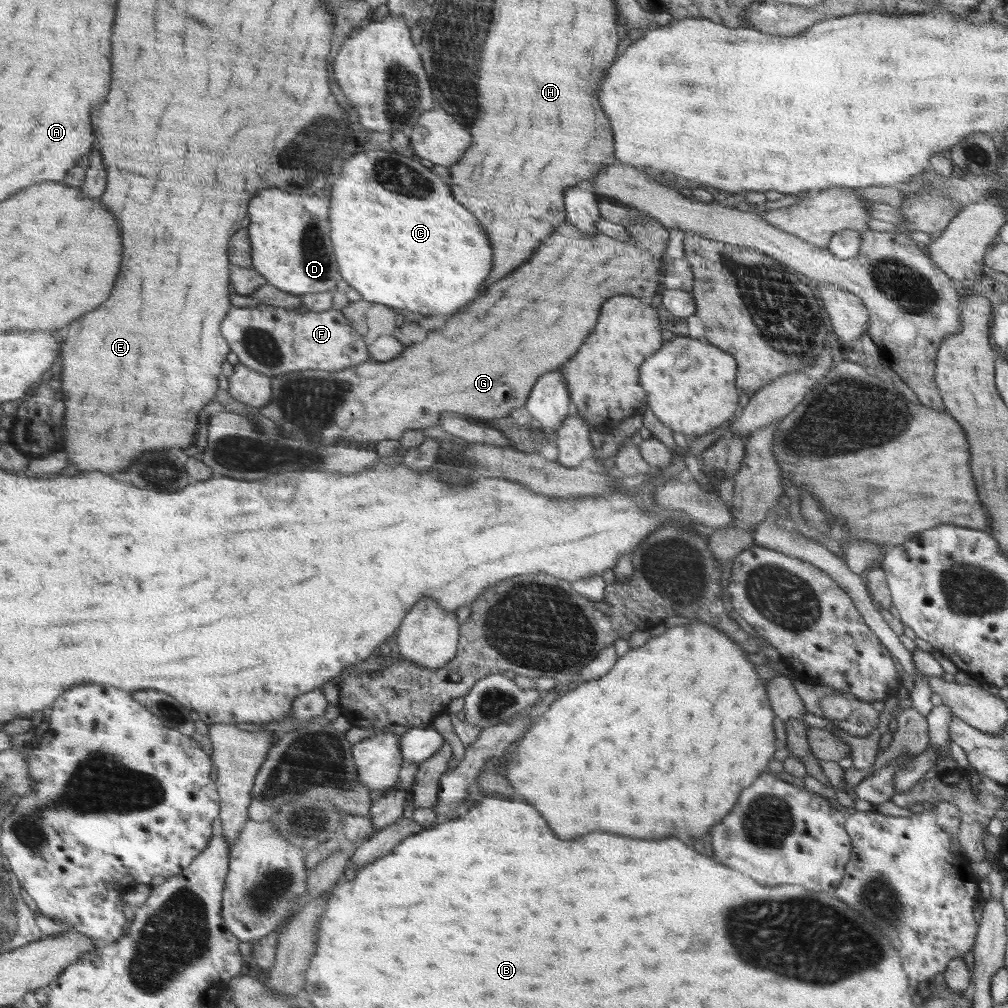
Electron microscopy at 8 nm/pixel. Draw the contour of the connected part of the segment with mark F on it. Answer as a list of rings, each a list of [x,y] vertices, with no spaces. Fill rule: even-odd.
[[[257,304],[246,308],[233,307],[227,320],[223,322],[223,333],[242,364],[270,378],[308,369],[339,371],[348,366],[359,365],[368,359],[368,344],[363,335],[351,325],[342,310],[332,308],[324,312],[309,311],[305,314],[298,314],[286,308],[267,304]]]

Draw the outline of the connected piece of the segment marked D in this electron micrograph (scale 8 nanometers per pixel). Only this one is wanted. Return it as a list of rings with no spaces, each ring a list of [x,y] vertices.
[[[279,188],[264,190],[252,202],[251,223],[248,232],[251,239],[253,267],[272,286],[304,295],[334,291],[341,280],[330,240],[328,210],[330,198],[324,192],[314,196],[296,196]]]

